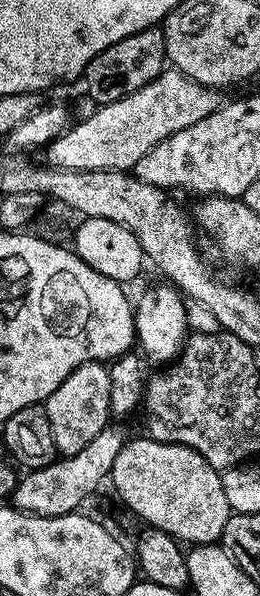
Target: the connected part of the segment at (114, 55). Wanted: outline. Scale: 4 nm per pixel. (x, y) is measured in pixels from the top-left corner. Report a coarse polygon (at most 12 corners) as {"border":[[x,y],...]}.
{"border":[[151,26],[110,44],[84,69],[93,103],[138,92],[166,69]]}

